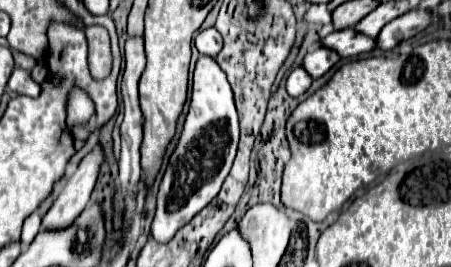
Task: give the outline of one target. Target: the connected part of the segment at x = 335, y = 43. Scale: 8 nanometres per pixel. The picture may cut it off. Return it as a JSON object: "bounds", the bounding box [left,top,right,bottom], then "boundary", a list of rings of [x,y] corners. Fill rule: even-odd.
{"bounds":[320,28,376,58],"boundary":[[[354,28],[334,30],[326,38],[322,38],[320,44],[326,48],[334,48],[342,58],[352,58],[358,54],[368,54],[376,50],[376,38],[366,36]]]}

